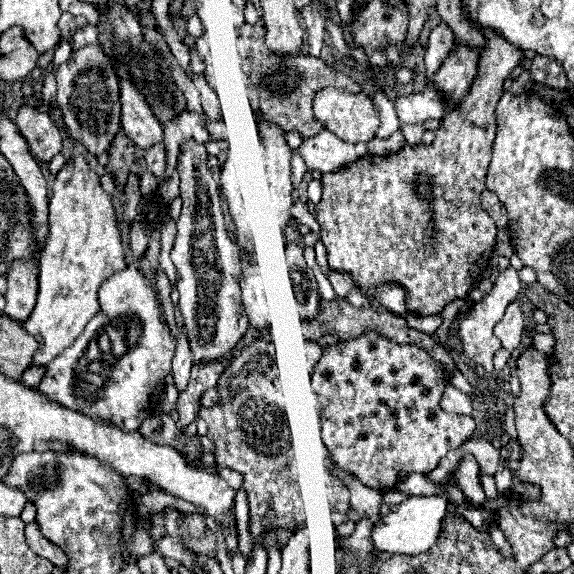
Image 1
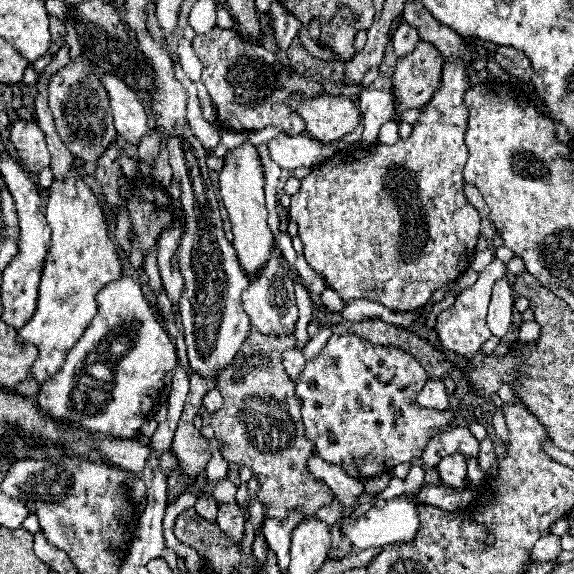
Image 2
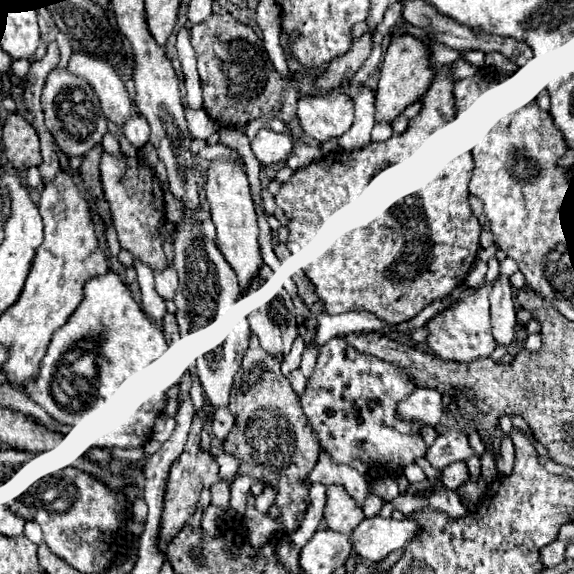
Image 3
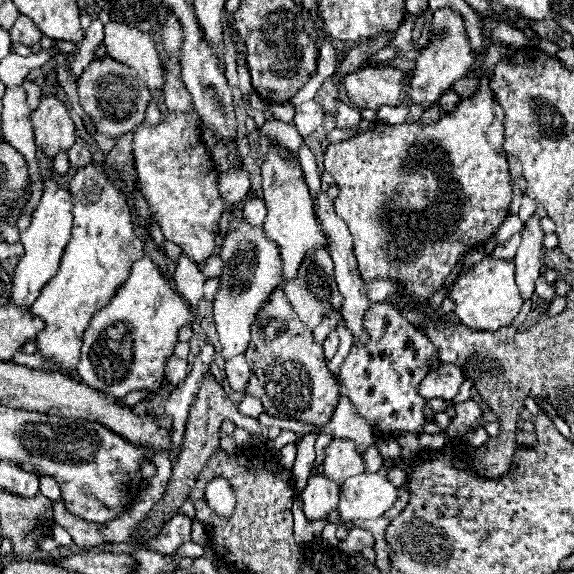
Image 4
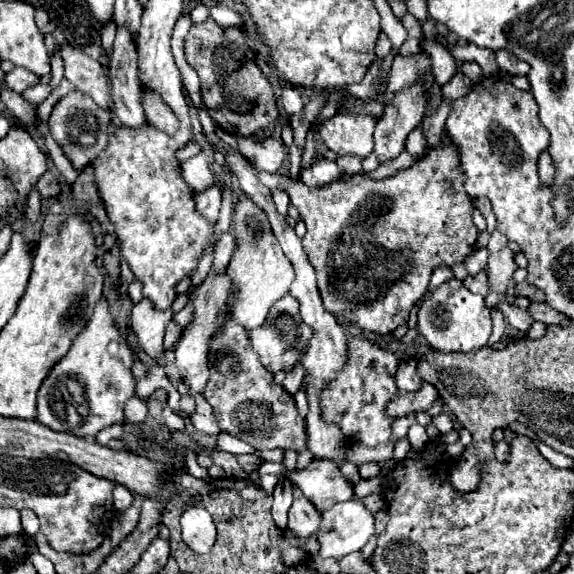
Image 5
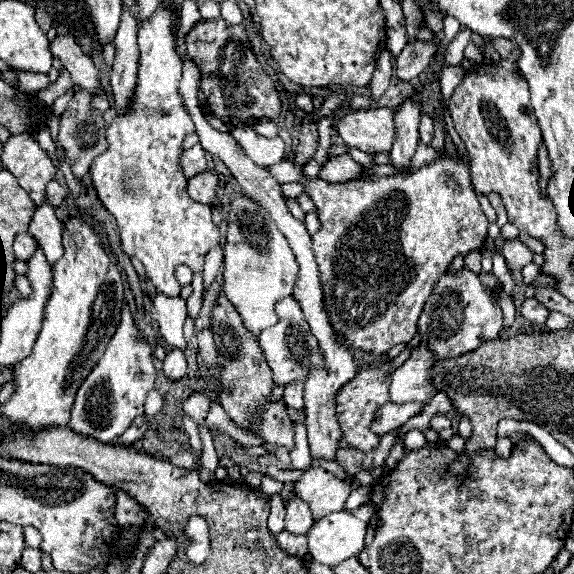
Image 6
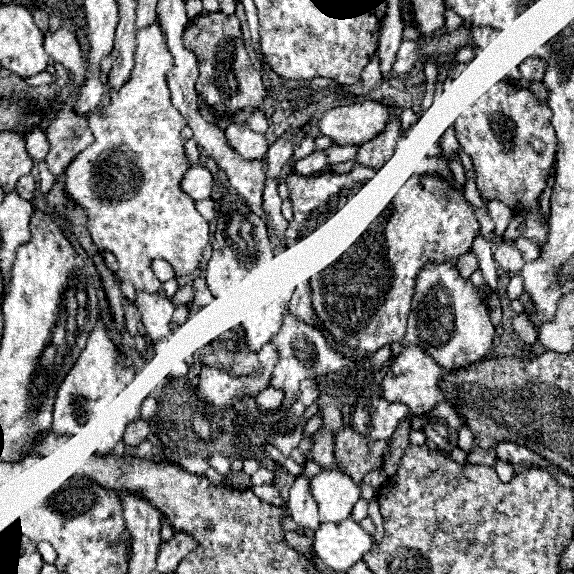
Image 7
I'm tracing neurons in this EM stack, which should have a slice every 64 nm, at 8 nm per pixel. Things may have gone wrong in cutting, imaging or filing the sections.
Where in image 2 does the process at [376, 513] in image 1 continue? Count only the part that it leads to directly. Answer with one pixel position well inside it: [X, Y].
[344, 488]

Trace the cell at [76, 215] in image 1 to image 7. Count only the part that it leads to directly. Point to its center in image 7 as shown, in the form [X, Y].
[54, 297]

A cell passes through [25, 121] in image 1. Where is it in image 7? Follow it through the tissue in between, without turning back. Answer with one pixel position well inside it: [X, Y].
[4, 156]

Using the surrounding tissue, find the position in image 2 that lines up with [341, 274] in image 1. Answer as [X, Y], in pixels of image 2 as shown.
[319, 272]

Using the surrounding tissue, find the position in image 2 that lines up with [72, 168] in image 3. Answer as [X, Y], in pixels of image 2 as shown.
[81, 176]

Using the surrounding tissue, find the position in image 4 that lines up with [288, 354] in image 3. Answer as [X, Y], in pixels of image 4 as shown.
[323, 315]

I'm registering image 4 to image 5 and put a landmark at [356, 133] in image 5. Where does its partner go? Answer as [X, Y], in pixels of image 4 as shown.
[390, 89]

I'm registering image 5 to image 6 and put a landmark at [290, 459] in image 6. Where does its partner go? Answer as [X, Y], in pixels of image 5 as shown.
[292, 451]

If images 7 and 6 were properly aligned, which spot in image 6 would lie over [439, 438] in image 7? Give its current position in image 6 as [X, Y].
[439, 426]

